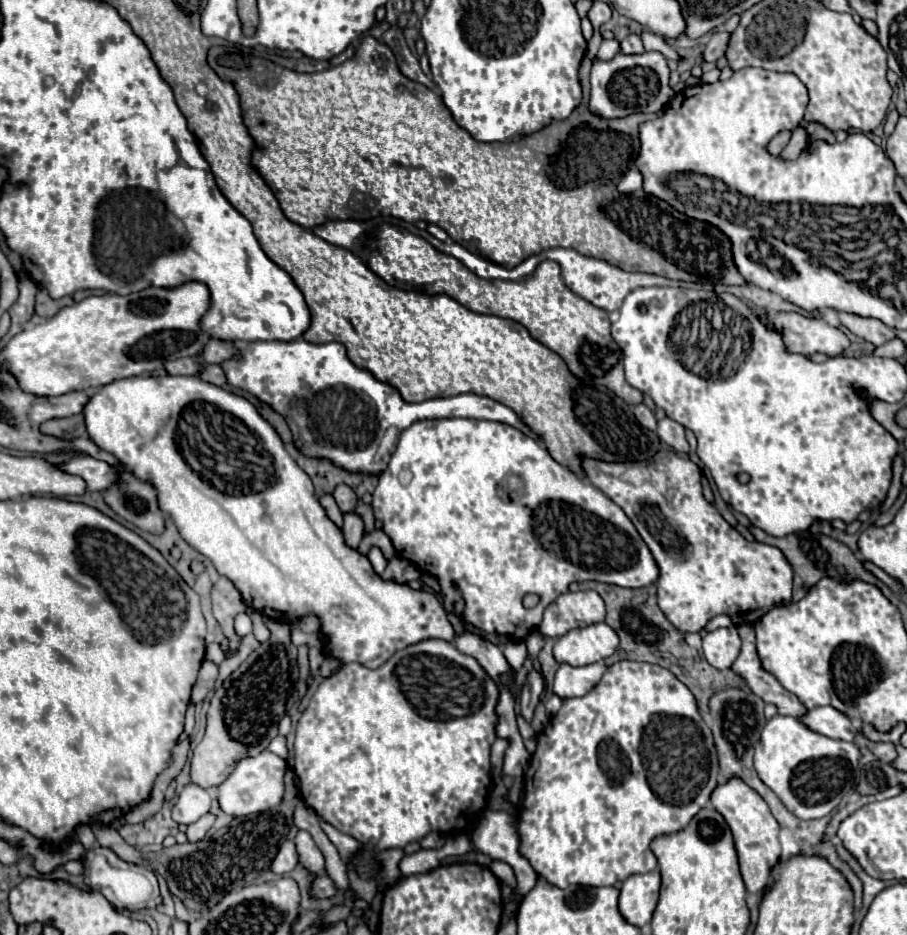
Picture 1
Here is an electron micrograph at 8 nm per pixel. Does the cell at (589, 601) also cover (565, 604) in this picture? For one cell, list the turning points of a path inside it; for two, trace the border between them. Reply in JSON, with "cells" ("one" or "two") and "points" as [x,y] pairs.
{"cells":"one","points":[[577,608]]}

